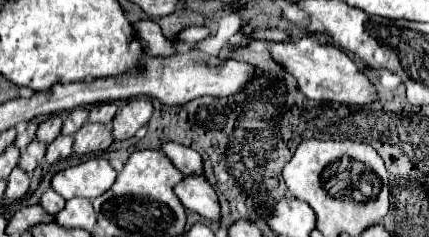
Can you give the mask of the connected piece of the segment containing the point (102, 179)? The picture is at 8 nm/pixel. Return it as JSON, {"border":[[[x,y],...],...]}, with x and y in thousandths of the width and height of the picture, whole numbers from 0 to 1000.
{"border":[[[207,667],[189,692],[133,726],[119,751],[119,785],[152,844],[175,827],[212,844],[254,802],[259,776],[268,768],[268,743],[273,726],[259,709],[259,692],[245,667]]]}

